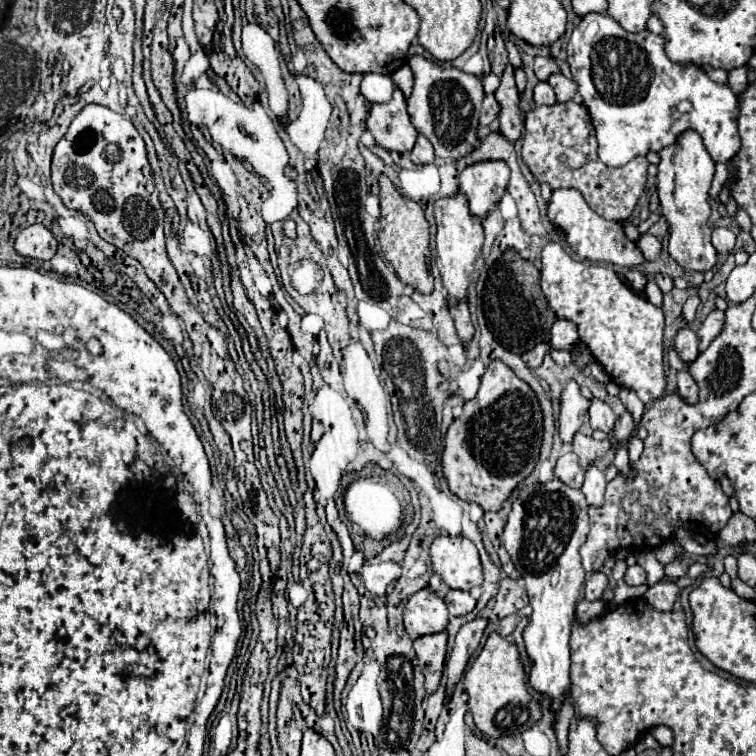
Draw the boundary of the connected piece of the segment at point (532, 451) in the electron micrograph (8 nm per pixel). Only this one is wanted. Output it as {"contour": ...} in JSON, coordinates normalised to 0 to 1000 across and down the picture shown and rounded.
{"contour":[[[652,476],[636,500],[631,524],[615,532],[610,550],[589,574],[583,616],[594,648],[615,664],[634,667],[642,677],[660,675],[679,646],[708,619],[716,574],[718,558],[708,521],[676,487]]]}

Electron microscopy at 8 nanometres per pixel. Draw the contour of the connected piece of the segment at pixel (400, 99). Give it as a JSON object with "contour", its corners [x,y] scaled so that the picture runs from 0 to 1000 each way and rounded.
{"contour":[[[528,116],[509,138],[491,138],[485,153],[485,172],[493,177],[499,193],[522,201],[541,201],[552,185],[552,172],[536,146],[536,127]]]}

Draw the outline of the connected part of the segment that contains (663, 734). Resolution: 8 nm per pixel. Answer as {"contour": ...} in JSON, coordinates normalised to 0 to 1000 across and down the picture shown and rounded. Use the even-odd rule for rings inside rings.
{"contour":[[[869,960],[861,966],[861,974],[872,981],[874,989],[885,989],[890,984],[890,968],[882,960]]]}

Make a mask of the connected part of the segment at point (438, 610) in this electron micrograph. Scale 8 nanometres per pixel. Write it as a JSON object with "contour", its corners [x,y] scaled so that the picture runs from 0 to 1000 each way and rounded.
{"contour":[[[560,778],[538,794],[533,817],[536,836],[549,847],[562,839],[586,836],[594,823],[594,810],[589,796],[570,778]]]}

